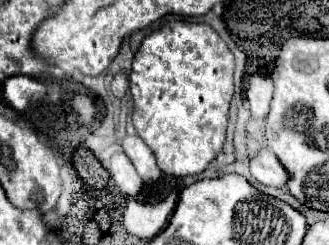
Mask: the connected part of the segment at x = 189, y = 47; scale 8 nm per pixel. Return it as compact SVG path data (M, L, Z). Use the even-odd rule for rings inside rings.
M175 20L145 36L133 58L131 72L131 94L135 104L133 124L137 134L153 150L163 174L199 174L217 158L227 136L229 102L233 98L233 70L235 62L231 50L209 24Z

